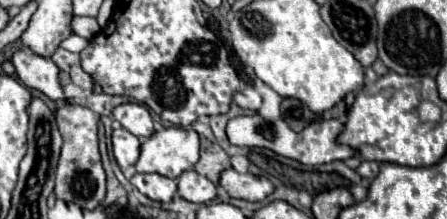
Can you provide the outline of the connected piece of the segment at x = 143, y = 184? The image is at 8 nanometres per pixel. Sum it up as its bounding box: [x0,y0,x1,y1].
[132,173,176,203]

